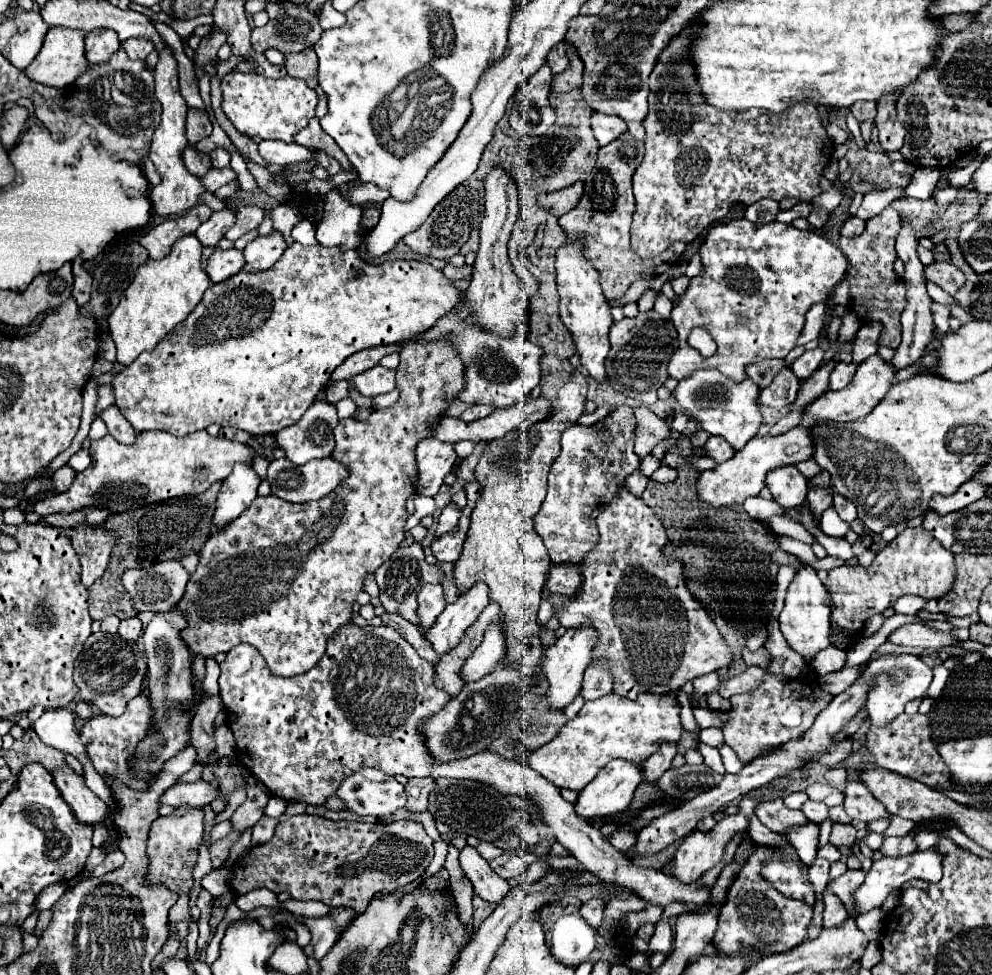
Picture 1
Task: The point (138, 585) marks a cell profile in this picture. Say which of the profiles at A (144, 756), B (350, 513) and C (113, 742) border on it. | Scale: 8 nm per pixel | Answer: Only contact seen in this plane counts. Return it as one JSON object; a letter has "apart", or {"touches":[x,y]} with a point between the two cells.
{"A":{"touches":[167,609]},"B":{"touches":[184,590]},"C":"apart"}

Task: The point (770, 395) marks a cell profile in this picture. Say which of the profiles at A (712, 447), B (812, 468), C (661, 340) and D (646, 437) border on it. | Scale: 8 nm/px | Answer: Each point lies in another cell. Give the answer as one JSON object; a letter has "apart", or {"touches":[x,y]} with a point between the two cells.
{"A":"apart","B":"apart","C":"apart","D":"apart"}

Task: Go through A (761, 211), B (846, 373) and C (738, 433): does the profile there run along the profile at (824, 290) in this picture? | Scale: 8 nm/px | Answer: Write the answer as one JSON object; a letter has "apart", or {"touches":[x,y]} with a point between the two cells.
{"A":{"touches":[758,222]},"B":"apart","C":{"touches":[713,369]}}

